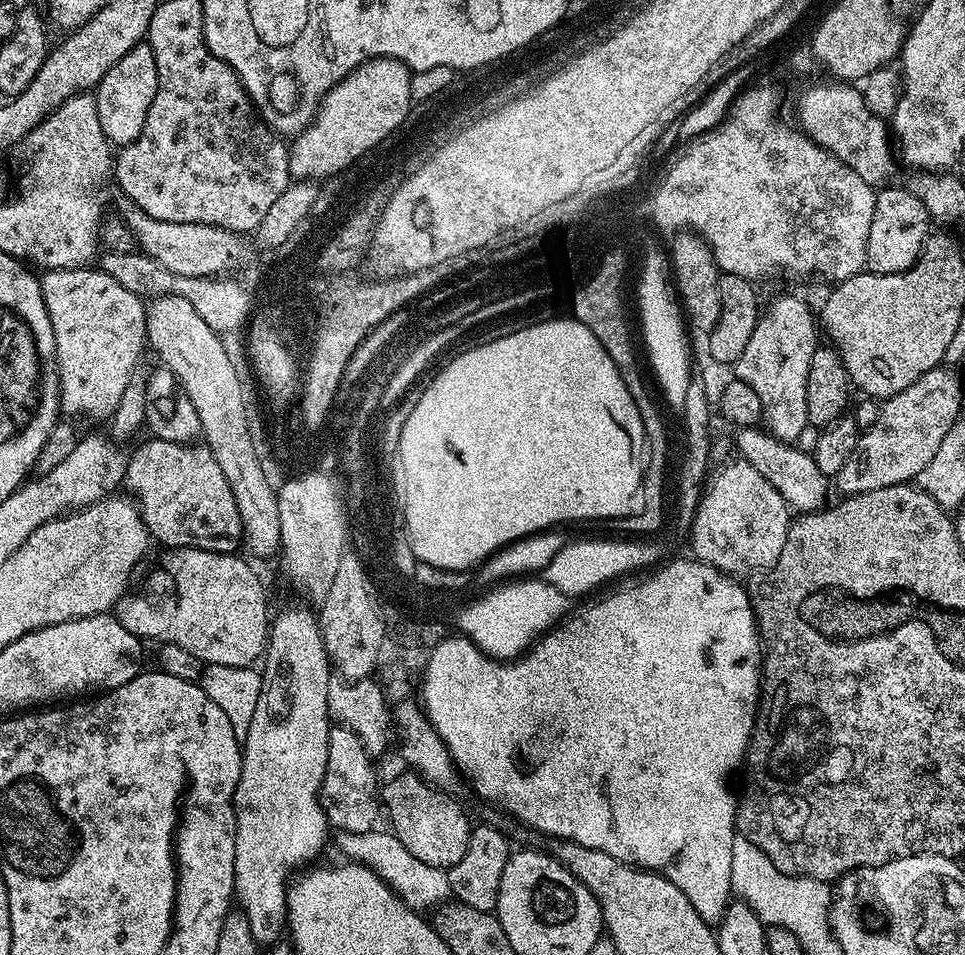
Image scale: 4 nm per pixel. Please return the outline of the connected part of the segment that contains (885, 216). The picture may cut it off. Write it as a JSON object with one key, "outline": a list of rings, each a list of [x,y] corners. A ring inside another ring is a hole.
{"outline":[[[884,186],[876,193],[874,222],[870,222],[867,267],[878,274],[898,274],[910,270],[930,235],[930,219],[926,206],[908,186]]]}

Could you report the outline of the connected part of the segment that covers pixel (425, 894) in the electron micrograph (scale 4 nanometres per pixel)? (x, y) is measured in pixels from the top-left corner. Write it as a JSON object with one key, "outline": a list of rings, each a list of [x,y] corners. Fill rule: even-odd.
{"outline":[[[373,830],[370,832],[363,832],[362,834],[350,834],[349,832],[336,832],[334,836],[334,844],[336,840],[336,848],[341,852],[343,859],[348,862],[355,862],[358,864],[365,864],[367,868],[373,868],[376,873],[382,877],[388,885],[400,895],[400,899],[411,908],[417,910],[435,910],[445,903],[452,896],[450,890],[450,882],[448,881],[447,871],[438,866],[426,866],[426,862],[420,861],[419,858],[414,858],[414,854],[410,854],[410,850],[406,850],[406,846],[402,846],[402,842],[398,842],[391,830]]]}

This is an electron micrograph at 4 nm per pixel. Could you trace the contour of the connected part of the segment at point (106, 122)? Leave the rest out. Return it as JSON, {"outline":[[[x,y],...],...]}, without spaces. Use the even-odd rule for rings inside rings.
{"outline":[[[146,42],[134,46],[130,54],[125,54],[119,62],[110,66],[94,89],[98,122],[105,138],[116,146],[133,144],[138,134],[142,134],[146,114],[150,114],[150,102],[154,102],[154,94],[159,88],[154,50]]]}

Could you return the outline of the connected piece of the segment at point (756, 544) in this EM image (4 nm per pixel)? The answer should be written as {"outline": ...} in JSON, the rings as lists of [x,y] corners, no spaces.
{"outline":[[[736,458],[733,464],[718,469],[716,477],[712,481],[709,479],[703,489],[690,529],[691,555],[725,574],[740,574],[736,572],[756,574],[778,562],[778,554],[782,554],[782,546],[786,546],[789,523],[790,509],[782,494],[778,494],[778,490],[774,490],[774,486],[770,486],[770,482],[766,482],[766,478],[762,478],[762,474],[758,474],[758,470],[750,466],[750,462]]]}

